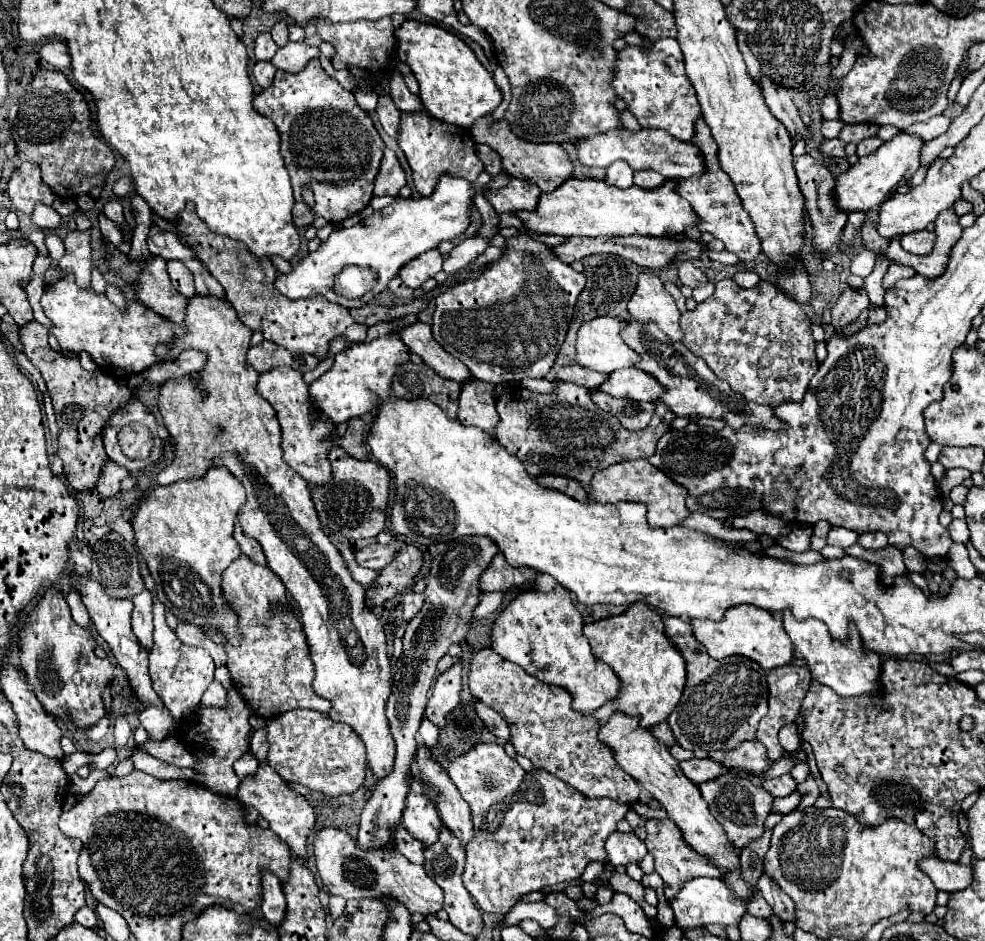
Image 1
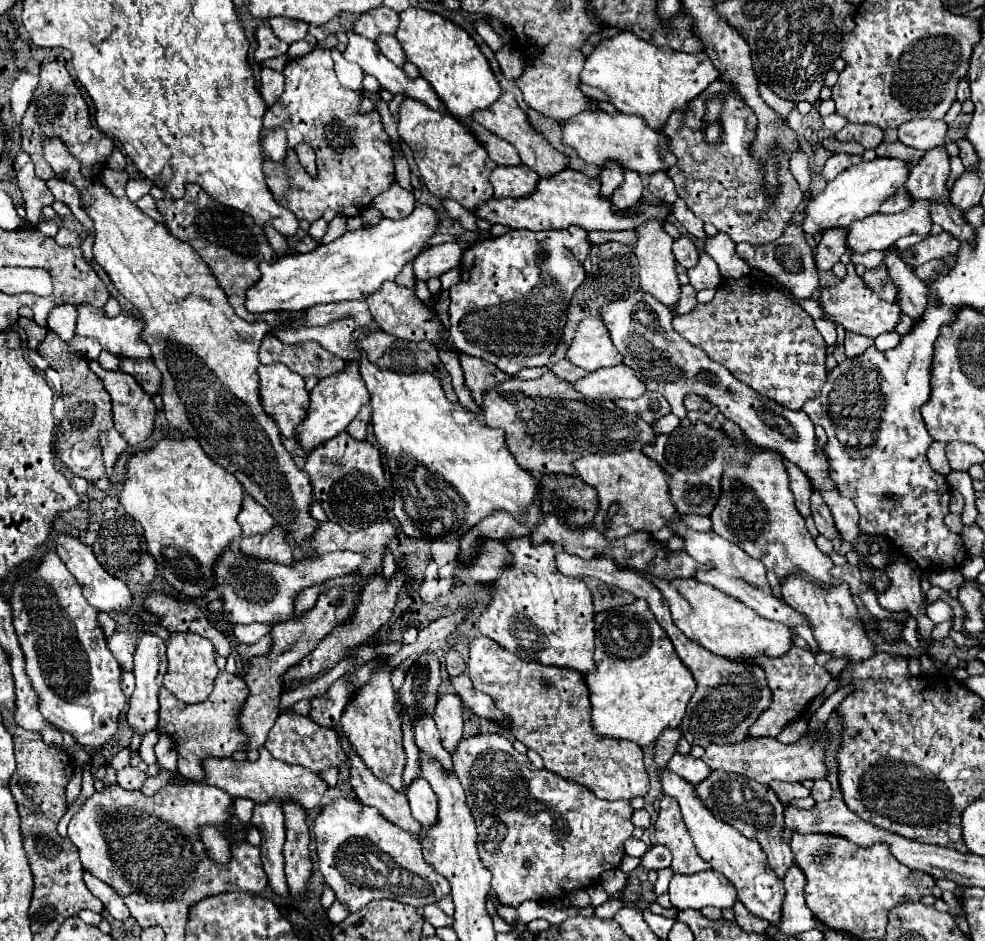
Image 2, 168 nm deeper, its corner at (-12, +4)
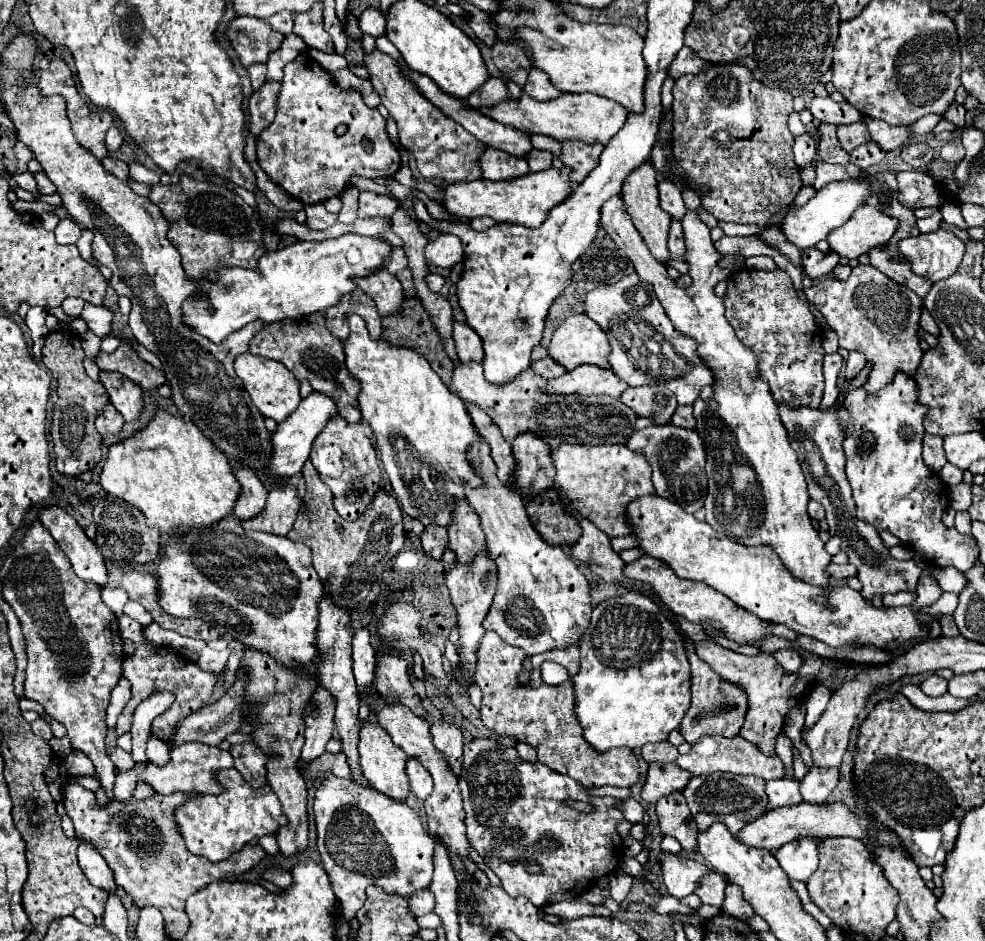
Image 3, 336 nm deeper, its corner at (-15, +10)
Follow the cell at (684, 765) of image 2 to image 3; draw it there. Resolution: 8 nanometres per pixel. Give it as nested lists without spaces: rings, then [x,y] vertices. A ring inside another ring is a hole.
[[[652,763],[648,767],[646,783],[640,795],[646,803],[656,803],[664,795],[682,791],[688,781],[690,781],[688,771],[680,769],[676,763]]]

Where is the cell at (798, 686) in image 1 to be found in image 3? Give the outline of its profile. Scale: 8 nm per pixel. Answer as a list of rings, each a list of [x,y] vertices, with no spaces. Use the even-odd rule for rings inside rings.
[[[766,637],[764,645],[762,645],[762,653],[756,655],[756,657],[746,657],[746,655],[740,655],[736,651],[720,647],[712,639],[704,639],[704,641],[694,643],[696,655],[704,663],[708,663],[722,679],[726,679],[730,683],[736,683],[748,695],[746,721],[744,721],[738,735],[744,737],[746,741],[754,743],[758,749],[762,749],[768,755],[776,755],[774,745],[776,745],[776,739],[778,739],[778,735],[782,731],[782,723],[784,723],[786,713],[790,711],[790,707],[794,707],[794,701],[800,701],[804,697],[806,685],[810,689],[810,685],[814,681],[814,675],[822,669],[822,661],[820,661],[818,655],[812,655],[812,653],[806,653],[806,651],[798,649],[804,663],[802,663],[802,667],[800,667],[800,671],[796,675],[786,675],[782,671],[782,667],[776,663],[776,659],[770,655],[772,651],[784,649],[784,647],[794,649],[794,645],[790,641],[786,641],[786,639],[782,639],[782,637]]]

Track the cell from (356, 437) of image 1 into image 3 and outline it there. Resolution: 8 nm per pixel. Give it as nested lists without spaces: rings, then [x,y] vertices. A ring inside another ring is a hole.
[[[312,313],[300,319],[286,319],[280,323],[270,323],[264,325],[250,341],[248,347],[250,353],[254,355],[262,355],[274,361],[280,361],[282,365],[286,365],[294,377],[298,381],[308,379],[312,385],[312,391],[324,393],[328,395],[332,401],[336,401],[338,413],[350,421],[356,423],[362,419],[360,411],[358,411],[358,401],[356,395],[360,391],[360,383],[356,383],[356,379],[348,373],[346,365],[344,365],[344,347],[342,341],[336,339],[324,323],[322,313]]]

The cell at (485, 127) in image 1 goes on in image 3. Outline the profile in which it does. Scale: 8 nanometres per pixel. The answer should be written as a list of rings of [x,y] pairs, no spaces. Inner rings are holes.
[[[488,77],[488,81],[480,89],[476,89],[472,95],[468,95],[466,101],[472,107],[482,107],[482,105],[494,105],[504,99],[508,99],[506,83],[500,77]]]

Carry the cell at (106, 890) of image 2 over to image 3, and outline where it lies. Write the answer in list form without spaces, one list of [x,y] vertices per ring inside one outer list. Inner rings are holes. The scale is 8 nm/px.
[[[78,837],[78,841],[80,841],[78,863],[80,863],[80,869],[84,871],[84,875],[88,877],[88,881],[92,885],[108,891],[108,893],[114,893],[116,891],[116,881],[114,881],[114,875],[112,875],[110,867],[104,861],[104,857],[86,839]]]

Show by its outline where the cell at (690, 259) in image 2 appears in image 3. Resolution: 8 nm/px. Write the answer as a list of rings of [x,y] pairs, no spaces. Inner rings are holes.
[[[672,221],[668,229],[668,251],[672,257],[684,257],[684,237],[680,221]]]

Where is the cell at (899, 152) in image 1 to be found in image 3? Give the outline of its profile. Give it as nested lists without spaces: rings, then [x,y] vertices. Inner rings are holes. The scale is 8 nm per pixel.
[[[858,177],[856,181],[828,183],[828,187],[820,189],[806,205],[798,205],[796,209],[788,211],[784,215],[784,219],[780,221],[780,231],[784,233],[784,237],[792,245],[800,247],[802,251],[808,249],[808,247],[816,247],[816,243],[822,241],[822,239],[826,239],[832,229],[836,229],[842,223],[846,223],[852,217],[854,209],[858,209],[858,207],[862,207],[866,203],[868,193],[870,193],[870,189],[866,185],[868,183],[862,177]]]

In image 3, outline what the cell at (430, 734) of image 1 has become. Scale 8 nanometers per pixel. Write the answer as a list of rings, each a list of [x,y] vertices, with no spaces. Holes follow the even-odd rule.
[[[472,739],[464,745],[464,763],[460,775],[460,791],[466,811],[466,835],[470,845],[480,853],[484,863],[498,875],[502,889],[510,897],[524,895],[536,907],[550,903],[576,899],[584,895],[584,887],[610,875],[620,867],[622,861],[622,837],[616,825],[624,819],[614,807],[620,803],[612,797],[590,797],[584,787],[566,775],[552,771],[550,767],[536,763],[526,763],[516,755],[514,747],[504,747],[494,739]],[[566,797],[584,799],[594,805],[592,813],[580,813],[564,803]]]

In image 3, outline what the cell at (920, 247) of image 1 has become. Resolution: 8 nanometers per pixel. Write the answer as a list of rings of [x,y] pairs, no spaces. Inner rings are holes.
[[[948,229],[902,239],[896,247],[904,257],[908,257],[916,275],[934,283],[952,277],[966,251],[966,245]]]

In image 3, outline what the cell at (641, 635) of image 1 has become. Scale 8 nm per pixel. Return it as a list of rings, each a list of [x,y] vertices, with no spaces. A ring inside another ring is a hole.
[[[626,593],[620,597],[612,597],[602,601],[600,605],[594,607],[592,617],[590,617],[590,625],[588,631],[582,635],[580,641],[580,671],[574,679],[574,695],[576,695],[576,703],[574,703],[574,713],[576,719],[580,721],[582,729],[584,729],[584,739],[600,753],[612,749],[612,747],[628,747],[628,749],[640,749],[646,743],[660,743],[666,741],[668,733],[680,727],[680,721],[684,717],[684,713],[690,707],[690,665],[686,659],[686,647],[684,647],[684,639],[678,635],[674,623],[658,609],[656,603],[652,603],[650,599],[646,599],[640,593]]]

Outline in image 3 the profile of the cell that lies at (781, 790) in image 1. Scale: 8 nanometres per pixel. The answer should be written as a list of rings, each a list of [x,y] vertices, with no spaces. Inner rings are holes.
[[[772,779],[766,783],[766,795],[768,795],[768,811],[788,805],[798,805],[802,801],[800,781]]]

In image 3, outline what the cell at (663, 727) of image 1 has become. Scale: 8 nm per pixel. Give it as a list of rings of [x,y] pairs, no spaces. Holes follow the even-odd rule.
[[[664,741],[664,743],[648,743],[640,749],[640,753],[646,763],[672,763],[676,761],[678,749],[668,741]]]

